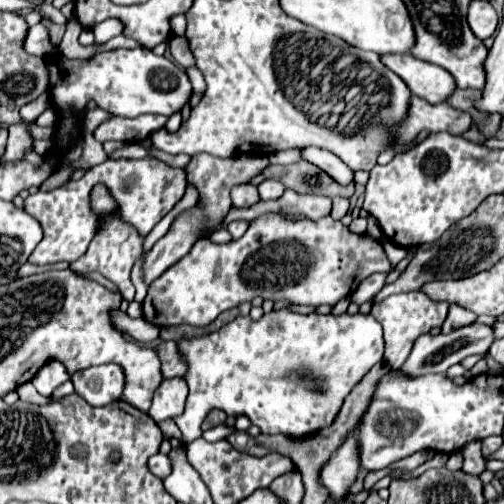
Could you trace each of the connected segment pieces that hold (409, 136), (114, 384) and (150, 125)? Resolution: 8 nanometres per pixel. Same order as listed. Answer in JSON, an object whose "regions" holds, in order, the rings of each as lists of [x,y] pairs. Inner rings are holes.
{"regions":[[[[413,96],[409,106],[409,116],[397,130],[395,144],[409,144],[421,130],[431,132],[449,132],[449,134],[463,134],[471,128],[471,116],[467,112],[459,112],[451,108],[451,104],[429,104],[423,98]]],[[[99,364],[79,370],[71,376],[75,392],[91,406],[105,406],[123,396],[123,368],[117,364]]],[[[143,114],[137,118],[121,118],[113,116],[111,120],[101,122],[93,136],[97,142],[107,142],[107,140],[125,140],[125,142],[139,142],[145,136],[149,136],[155,130],[165,128],[167,116],[155,116],[155,114]]]]}

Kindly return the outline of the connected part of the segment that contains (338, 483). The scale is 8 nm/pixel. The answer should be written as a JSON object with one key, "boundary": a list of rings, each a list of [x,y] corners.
{"boundary":[[[357,430],[349,434],[345,444],[331,456],[331,460],[321,470],[321,482],[327,486],[329,494],[335,500],[343,500],[349,490],[349,484],[359,472],[357,458]]]}

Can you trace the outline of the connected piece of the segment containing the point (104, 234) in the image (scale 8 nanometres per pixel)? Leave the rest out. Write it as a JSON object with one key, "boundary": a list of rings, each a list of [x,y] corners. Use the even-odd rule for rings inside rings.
{"boundary":[[[97,184],[91,190],[91,208],[95,216],[99,216],[99,228],[95,232],[95,238],[89,244],[89,250],[77,262],[71,264],[71,270],[75,270],[77,274],[101,272],[107,280],[111,280],[121,290],[123,298],[131,302],[135,296],[133,282],[131,282],[131,268],[137,262],[137,258],[143,254],[145,236],[139,236],[139,232],[135,232],[131,224],[123,224],[123,220],[119,220],[119,206],[115,204],[115,200],[111,200],[111,192],[107,192],[103,184]]]}

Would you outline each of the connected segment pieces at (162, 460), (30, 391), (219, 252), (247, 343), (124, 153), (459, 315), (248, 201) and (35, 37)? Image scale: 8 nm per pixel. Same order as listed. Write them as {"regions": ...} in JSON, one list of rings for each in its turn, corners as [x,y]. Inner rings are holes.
{"regions":[[[[155,454],[155,456],[151,456],[151,460],[149,460],[149,470],[151,470],[155,476],[165,478],[165,476],[169,476],[169,472],[171,472],[171,462],[169,462],[169,458],[167,458],[165,454]]],[[[31,382],[19,386],[17,392],[19,392],[19,398],[21,398],[23,402],[31,402],[31,404],[37,404],[37,406],[45,406],[45,404],[49,404],[49,398],[41,396],[41,394],[33,388]]],[[[267,214],[253,220],[249,230],[239,240],[215,244],[209,238],[199,238],[193,244],[191,252],[183,256],[183,260],[167,268],[167,272],[163,272],[163,276],[159,276],[159,280],[149,286],[149,292],[143,300],[143,318],[159,328],[181,324],[203,328],[209,326],[221,312],[243,302],[251,302],[257,296],[273,302],[287,300],[291,304],[335,306],[339,300],[351,296],[367,276],[371,276],[373,272],[389,270],[391,264],[379,240],[369,234],[355,234],[331,216],[323,220],[287,220],[283,216]]],[[[283,308],[265,314],[259,322],[253,322],[249,316],[235,318],[213,334],[179,342],[179,350],[189,364],[189,372],[185,376],[189,384],[189,396],[185,412],[173,418],[173,422],[187,438],[187,444],[201,436],[201,424],[211,408],[225,410],[229,416],[247,414],[263,434],[287,434],[293,438],[309,436],[333,422],[343,398],[379,360],[383,360],[383,348],[383,328],[371,314],[301,316]]],[[[129,144],[127,148],[109,154],[109,158],[113,158],[113,160],[117,160],[117,158],[149,158],[149,156],[151,156],[151,152],[143,146],[137,146],[137,144]]],[[[451,304],[449,306],[449,316],[447,320],[443,322],[441,326],[441,332],[453,332],[455,328],[461,328],[461,326],[467,326],[475,322],[475,314],[473,312],[467,312],[465,308],[457,308],[457,304]]],[[[237,184],[235,188],[231,188],[231,200],[237,208],[245,208],[259,202],[259,194],[253,184]]],[[[35,24],[35,26],[29,28],[29,32],[25,36],[25,42],[23,42],[23,48],[29,54],[41,56],[41,58],[55,54],[55,46],[51,44],[49,34],[47,34],[47,28],[43,24]]]]}

